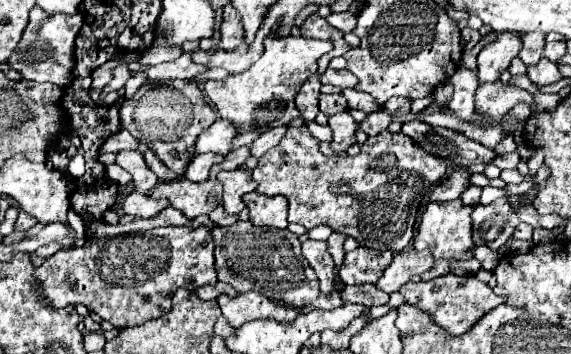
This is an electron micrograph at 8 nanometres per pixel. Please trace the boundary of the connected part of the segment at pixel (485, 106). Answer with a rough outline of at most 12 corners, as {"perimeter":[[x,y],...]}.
{"perimeter":[[502,84],[476,90],[476,110],[502,120],[518,102],[534,104],[530,92]]}

